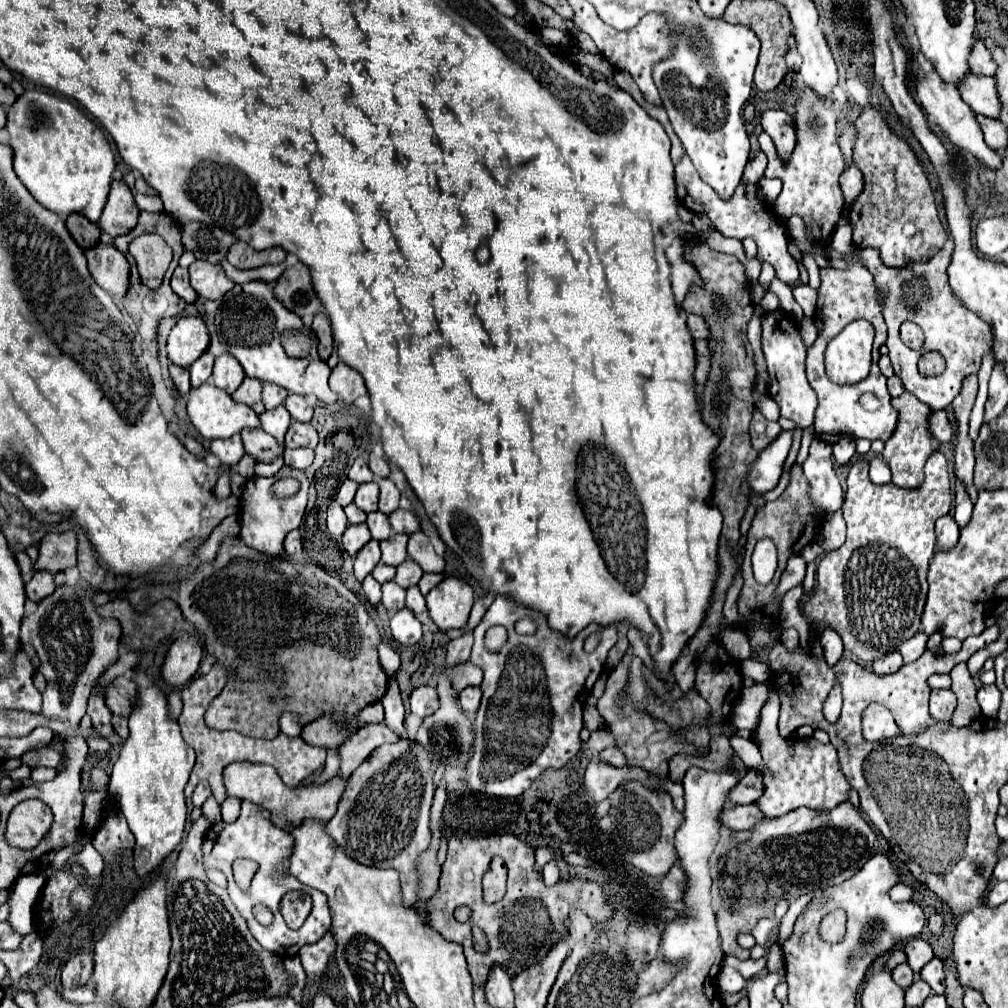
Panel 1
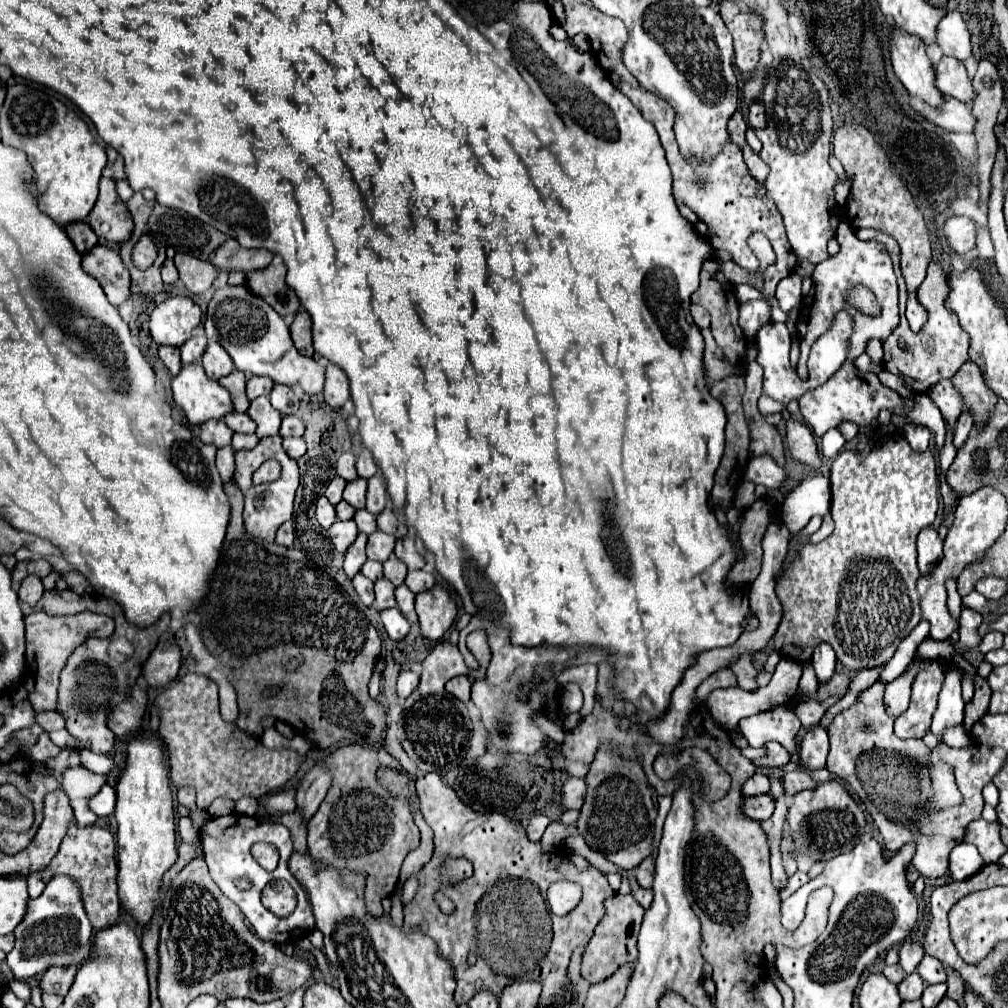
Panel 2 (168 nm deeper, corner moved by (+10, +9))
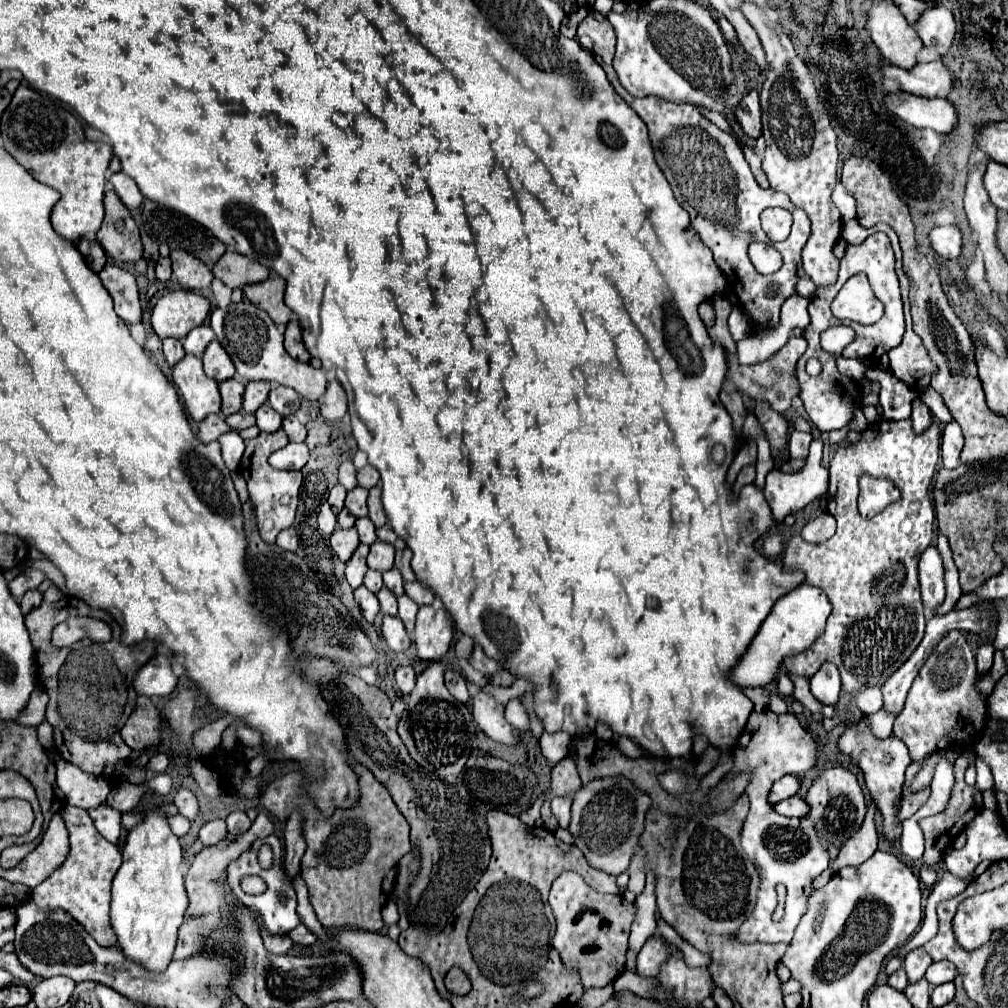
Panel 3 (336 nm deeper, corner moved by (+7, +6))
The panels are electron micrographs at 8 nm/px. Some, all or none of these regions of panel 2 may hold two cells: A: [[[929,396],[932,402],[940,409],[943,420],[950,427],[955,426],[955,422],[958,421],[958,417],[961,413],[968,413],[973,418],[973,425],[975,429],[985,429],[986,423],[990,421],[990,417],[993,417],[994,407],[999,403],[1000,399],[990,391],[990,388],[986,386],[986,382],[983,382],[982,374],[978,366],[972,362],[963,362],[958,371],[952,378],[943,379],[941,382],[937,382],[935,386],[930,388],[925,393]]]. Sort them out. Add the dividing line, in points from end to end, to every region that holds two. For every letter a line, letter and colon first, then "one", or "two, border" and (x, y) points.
A: two, border (950, 379), (950, 383), (960, 398), (963, 412)

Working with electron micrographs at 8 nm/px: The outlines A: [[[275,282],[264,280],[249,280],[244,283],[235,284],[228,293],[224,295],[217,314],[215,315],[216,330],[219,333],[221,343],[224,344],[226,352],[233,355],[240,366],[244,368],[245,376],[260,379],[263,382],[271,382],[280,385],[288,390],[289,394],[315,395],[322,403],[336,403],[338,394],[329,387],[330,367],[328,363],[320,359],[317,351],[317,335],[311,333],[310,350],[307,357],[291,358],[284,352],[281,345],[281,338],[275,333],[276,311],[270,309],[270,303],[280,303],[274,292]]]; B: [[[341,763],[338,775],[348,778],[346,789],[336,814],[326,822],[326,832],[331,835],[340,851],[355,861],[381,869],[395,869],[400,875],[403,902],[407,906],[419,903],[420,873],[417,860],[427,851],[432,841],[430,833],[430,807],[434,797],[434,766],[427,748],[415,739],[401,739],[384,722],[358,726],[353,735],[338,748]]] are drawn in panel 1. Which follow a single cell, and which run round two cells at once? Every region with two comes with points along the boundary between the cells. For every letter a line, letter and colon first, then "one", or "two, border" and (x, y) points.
A: one
B: two, border (400, 739), (391, 743), (380, 744), (349, 775), (349, 778)

